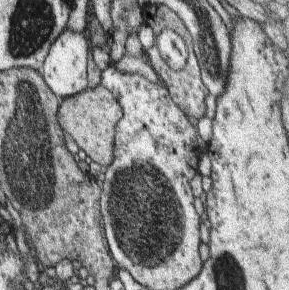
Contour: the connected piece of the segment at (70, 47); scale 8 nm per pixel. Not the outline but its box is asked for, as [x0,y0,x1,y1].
[40,28,90,100]

